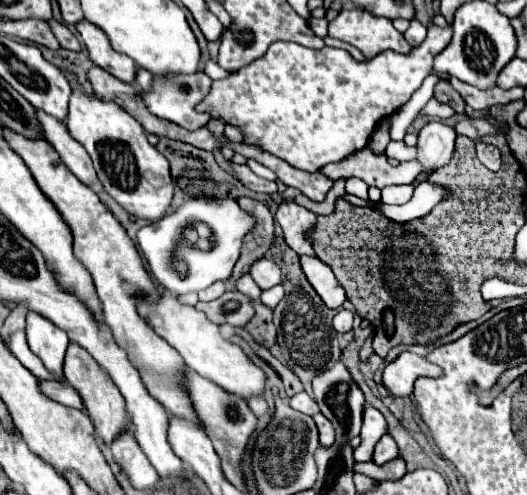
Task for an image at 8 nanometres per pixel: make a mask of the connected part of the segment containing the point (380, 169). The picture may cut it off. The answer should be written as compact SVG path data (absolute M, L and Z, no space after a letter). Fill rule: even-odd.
M361 149L359 153L353 153L347 161L343 163L331 163L319 169L321 173L327 173L331 179L339 177L359 177L367 185L375 185L379 189L387 185L403 185L403 183L413 183L415 177L419 175L419 161L411 159L405 163L399 163L397 167L389 165L386 154L377 155L375 151Z

